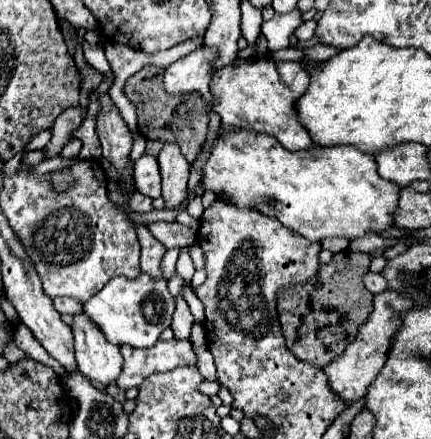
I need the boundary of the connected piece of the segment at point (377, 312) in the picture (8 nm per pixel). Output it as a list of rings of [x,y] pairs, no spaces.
[[[388,289],[384,293],[374,295],[374,311],[368,317],[368,321],[360,327],[356,339],[346,347],[346,351],[338,359],[334,359],[330,365],[324,367],[324,373],[328,375],[332,391],[336,391],[336,395],[344,399],[348,405],[352,405],[356,399],[366,395],[368,385],[376,379],[376,375],[386,363],[390,341],[402,325],[402,313],[410,309],[414,309],[414,301],[396,291]]]

